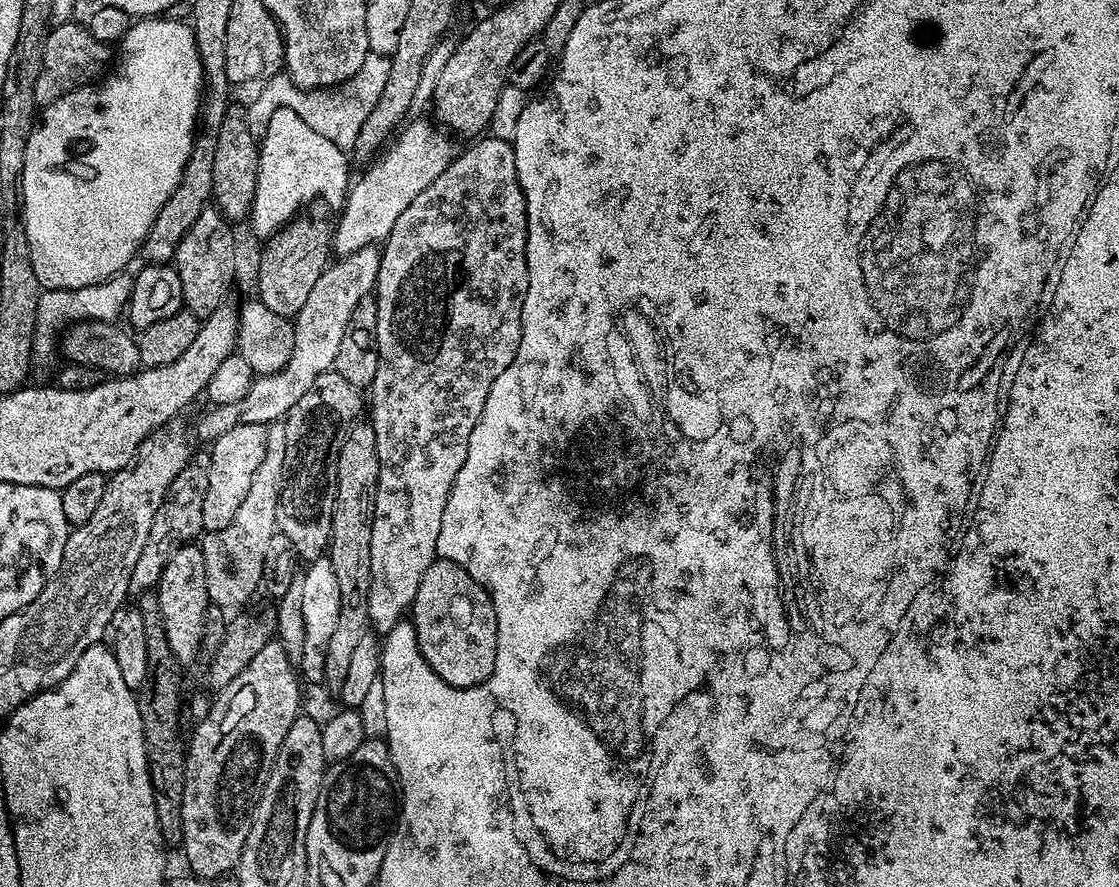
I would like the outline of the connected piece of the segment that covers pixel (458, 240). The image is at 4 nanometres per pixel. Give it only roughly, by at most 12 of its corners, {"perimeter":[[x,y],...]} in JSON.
{"perimeter":[[485,135],[398,214],[374,295],[370,618],[405,619],[490,386],[528,215]]}

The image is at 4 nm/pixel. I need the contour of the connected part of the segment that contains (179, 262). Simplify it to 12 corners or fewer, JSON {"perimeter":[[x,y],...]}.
{"perimeter":[[214,206],[178,242],[184,308],[203,322],[236,276],[233,225]]}

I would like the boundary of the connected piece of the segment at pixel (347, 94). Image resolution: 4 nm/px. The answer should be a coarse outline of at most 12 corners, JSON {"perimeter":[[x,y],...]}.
{"perimeter":[[369,52],[332,89],[269,75],[245,109],[263,139],[274,110],[294,110],[345,150],[382,96],[389,57]]}

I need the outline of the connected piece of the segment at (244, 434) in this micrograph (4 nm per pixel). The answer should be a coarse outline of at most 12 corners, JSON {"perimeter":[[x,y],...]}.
{"perimeter":[[239,424],[211,441],[204,532],[230,526],[268,428]]}

